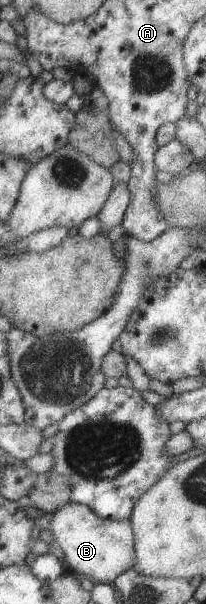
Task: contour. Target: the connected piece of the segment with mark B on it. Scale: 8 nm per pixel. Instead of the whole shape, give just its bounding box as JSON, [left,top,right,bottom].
[50,503,134,584]

